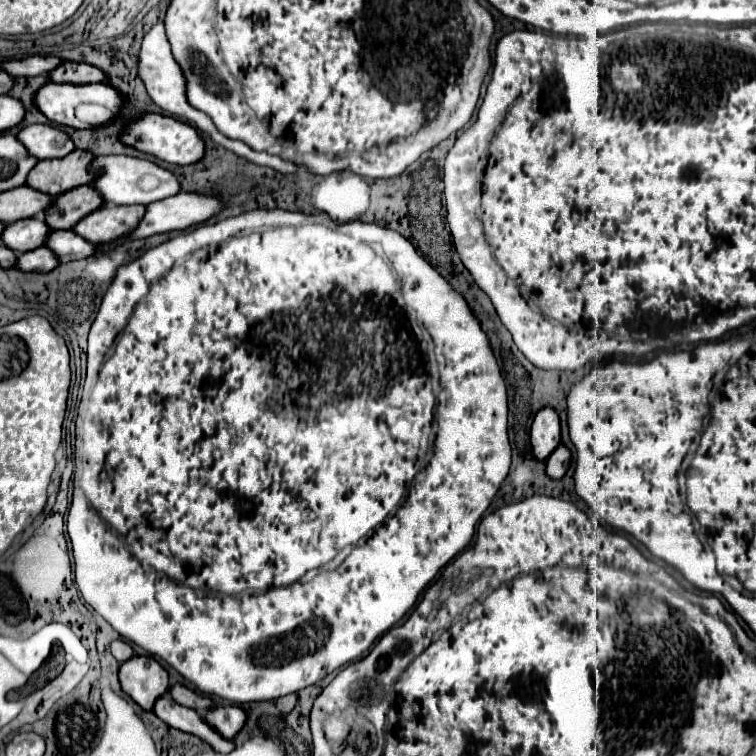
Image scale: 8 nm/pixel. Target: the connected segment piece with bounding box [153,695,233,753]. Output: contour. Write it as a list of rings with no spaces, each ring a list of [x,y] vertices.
[[[161,695],[155,701],[153,713],[161,721],[165,721],[167,725],[171,725],[175,729],[199,735],[203,741],[207,741],[219,753],[229,753],[229,749],[233,749],[231,741],[225,741],[223,737],[217,737],[215,731],[209,731],[209,725],[205,725],[205,721],[201,719],[201,715],[197,711],[183,707],[183,705],[177,705],[169,695]]]

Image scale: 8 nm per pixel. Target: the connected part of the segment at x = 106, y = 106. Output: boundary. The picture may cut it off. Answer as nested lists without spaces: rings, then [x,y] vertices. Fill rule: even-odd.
[[[45,83],[35,95],[33,101],[37,109],[53,123],[77,127],[77,129],[89,129],[89,125],[103,125],[109,123],[119,107],[121,107],[121,95],[115,93],[115,89],[109,89],[105,83],[85,83],[85,85],[73,85],[73,83]]]

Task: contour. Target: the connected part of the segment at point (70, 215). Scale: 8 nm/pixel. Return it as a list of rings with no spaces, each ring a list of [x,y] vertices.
[[[91,185],[75,187],[53,199],[45,209],[45,223],[49,229],[71,229],[79,219],[103,205],[103,199]]]

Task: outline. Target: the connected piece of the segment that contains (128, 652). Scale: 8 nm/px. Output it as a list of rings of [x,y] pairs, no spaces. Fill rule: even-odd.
[[[117,639],[117,641],[111,643],[111,653],[113,653],[113,657],[115,657],[119,663],[123,663],[123,661],[127,661],[127,659],[133,655],[133,649],[131,649],[131,645],[129,645],[127,641]]]

